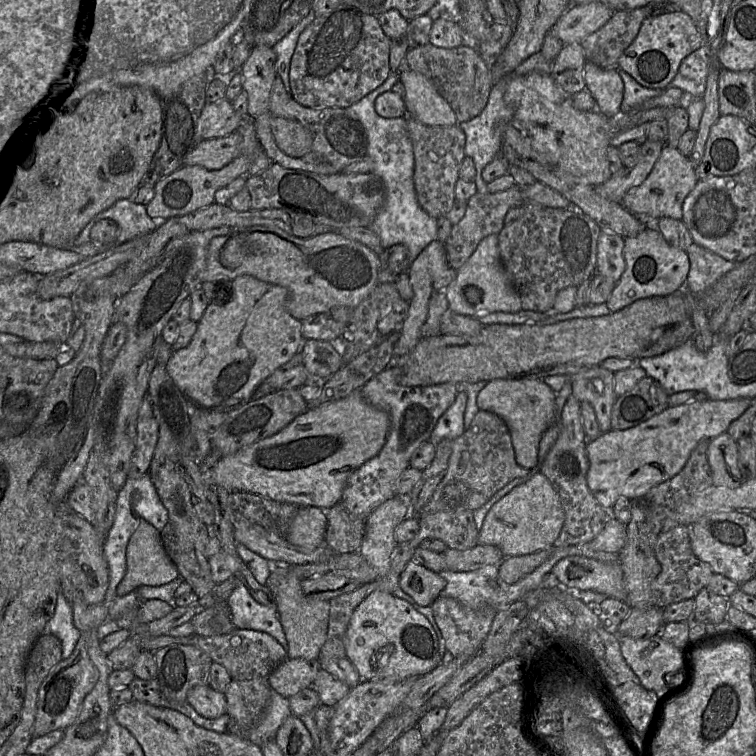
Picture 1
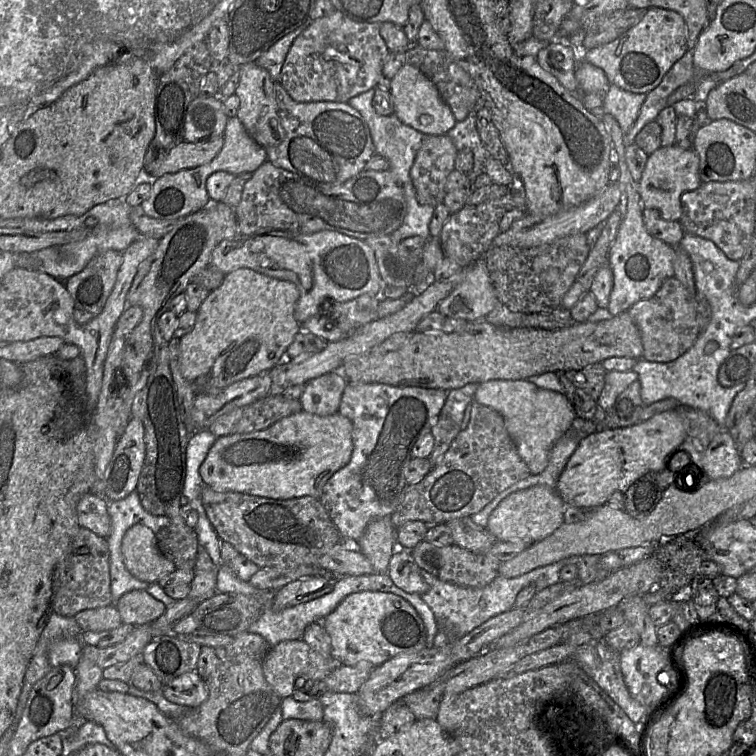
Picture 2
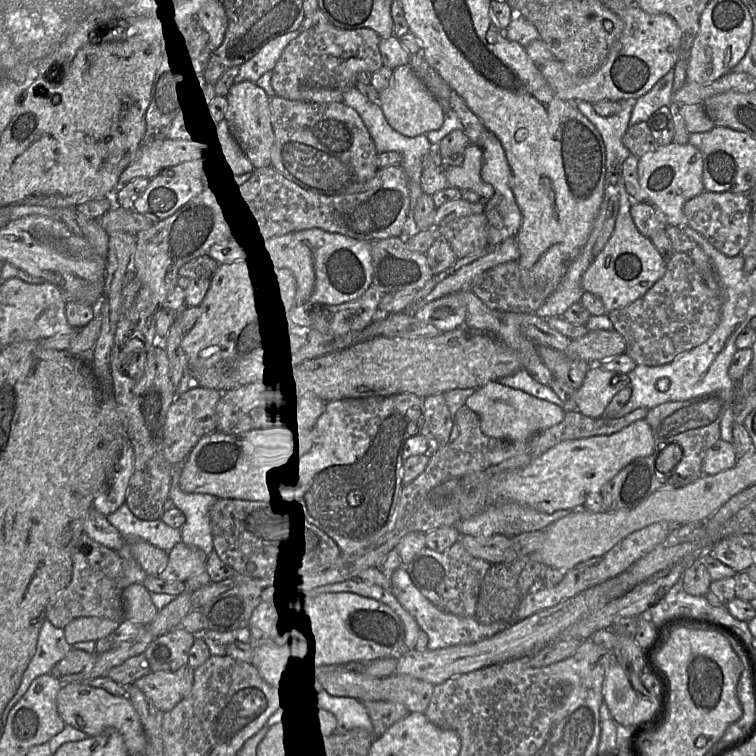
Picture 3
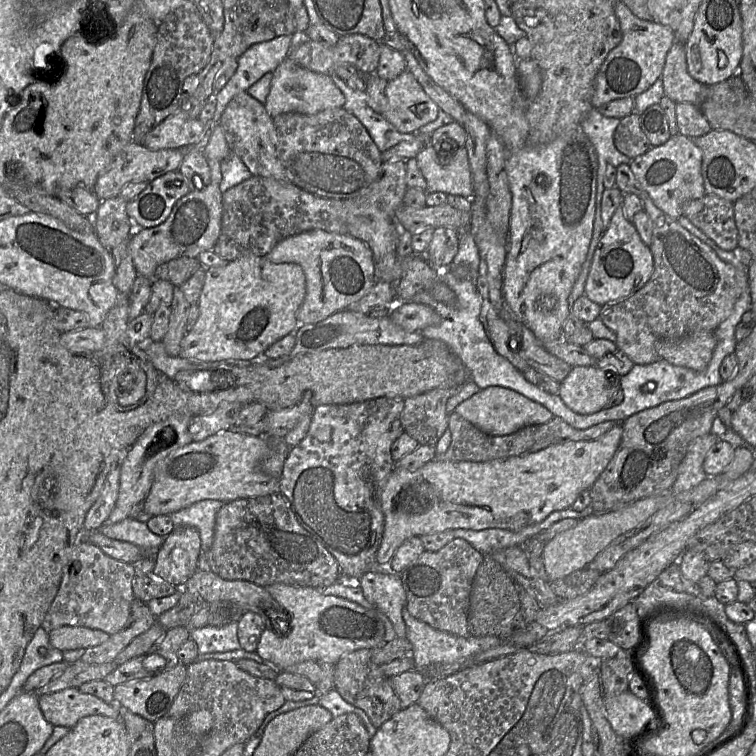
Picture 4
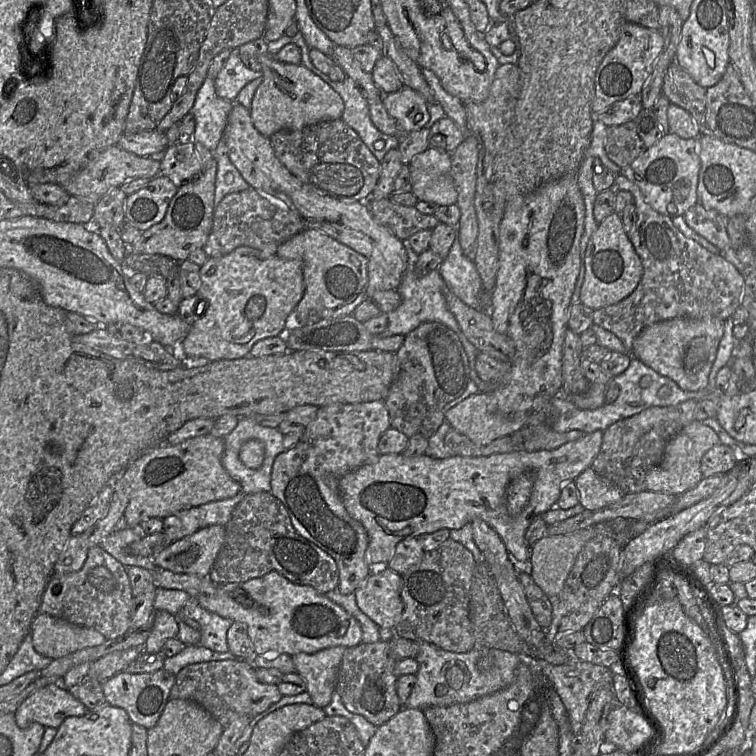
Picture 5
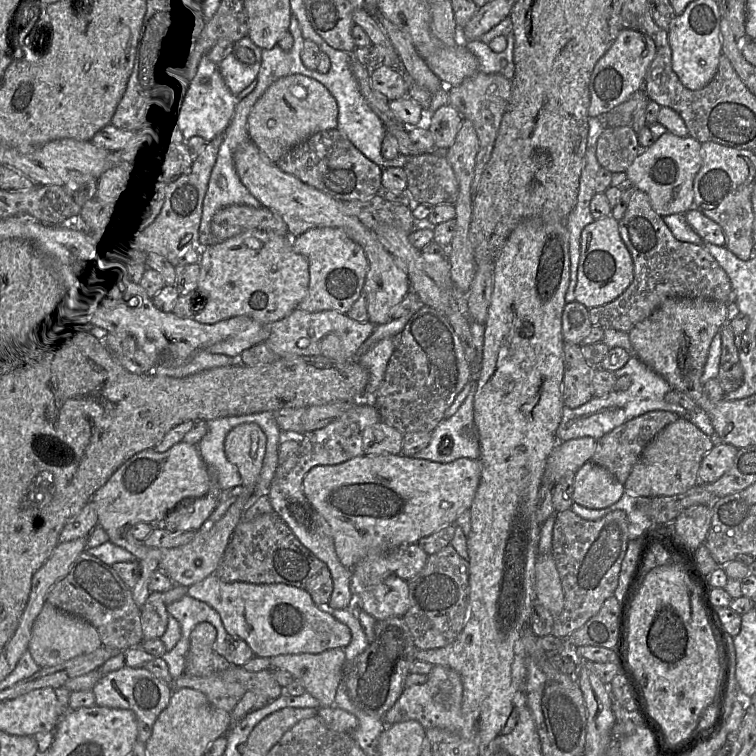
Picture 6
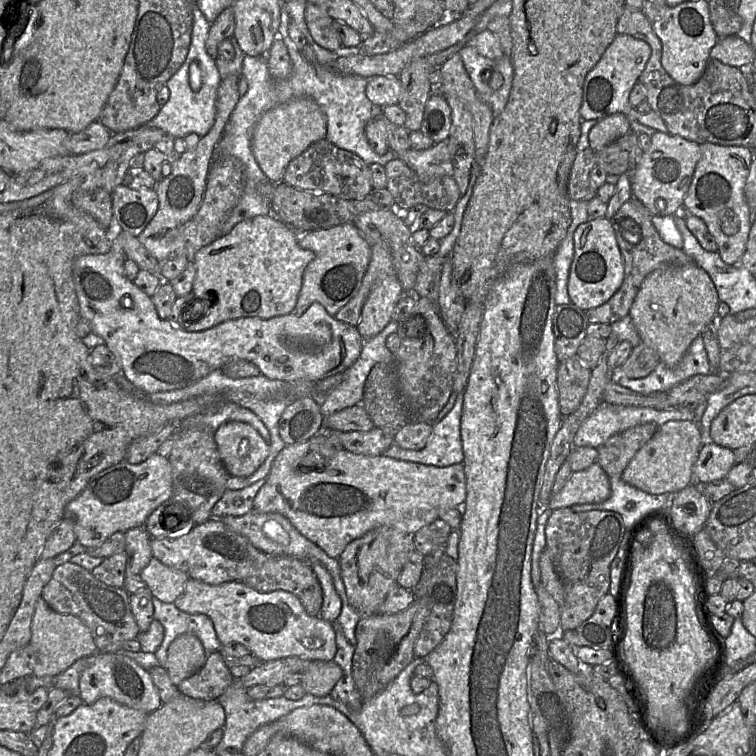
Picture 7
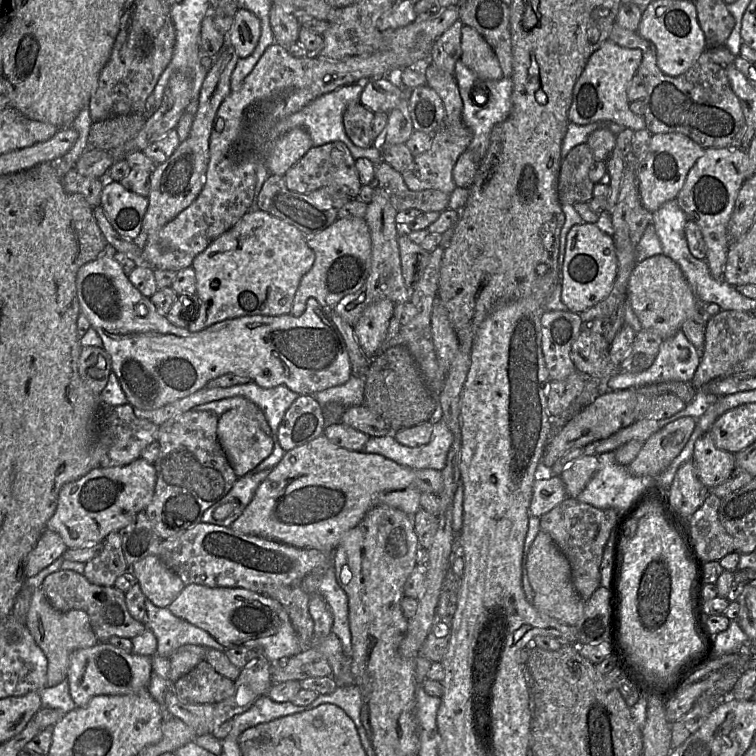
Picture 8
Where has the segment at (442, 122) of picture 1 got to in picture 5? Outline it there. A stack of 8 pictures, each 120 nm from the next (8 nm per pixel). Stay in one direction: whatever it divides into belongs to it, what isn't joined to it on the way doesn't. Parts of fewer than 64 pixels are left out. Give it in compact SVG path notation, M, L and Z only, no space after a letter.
M406 85L396 92L384 94L383 103L396 121L400 134L420 130L430 120L429 103Z

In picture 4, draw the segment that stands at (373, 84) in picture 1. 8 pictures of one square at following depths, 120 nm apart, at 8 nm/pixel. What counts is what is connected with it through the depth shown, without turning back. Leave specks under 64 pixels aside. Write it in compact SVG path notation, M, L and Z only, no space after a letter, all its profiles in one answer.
M363 34L339 36L336 44L328 45L309 39L289 52L289 59L300 66L326 75L334 74L335 69L342 64L351 64L359 69L362 75L375 73L381 53L381 41L373 40Z

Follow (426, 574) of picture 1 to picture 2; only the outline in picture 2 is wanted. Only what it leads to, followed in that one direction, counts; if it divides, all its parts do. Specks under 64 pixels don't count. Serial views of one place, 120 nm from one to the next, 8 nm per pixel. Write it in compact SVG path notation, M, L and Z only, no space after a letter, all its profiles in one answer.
M396 548L386 573L394 584L407 593L422 595L429 590L421 569L412 557L411 551Z

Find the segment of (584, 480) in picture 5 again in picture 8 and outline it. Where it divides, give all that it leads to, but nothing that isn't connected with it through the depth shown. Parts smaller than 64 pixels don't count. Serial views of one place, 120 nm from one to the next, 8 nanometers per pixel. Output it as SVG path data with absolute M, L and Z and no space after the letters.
M541 470L533 484L533 494L529 506L530 516L541 517L562 501L568 494L560 475L552 475L550 470Z

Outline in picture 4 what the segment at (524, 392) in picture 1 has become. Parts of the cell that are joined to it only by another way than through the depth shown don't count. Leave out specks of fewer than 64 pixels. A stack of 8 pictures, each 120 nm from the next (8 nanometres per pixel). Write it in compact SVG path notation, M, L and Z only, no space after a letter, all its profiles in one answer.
M491 386L479 391L460 403L454 412L491 436L509 435L526 426L545 424L554 417L543 405L518 392L500 386Z

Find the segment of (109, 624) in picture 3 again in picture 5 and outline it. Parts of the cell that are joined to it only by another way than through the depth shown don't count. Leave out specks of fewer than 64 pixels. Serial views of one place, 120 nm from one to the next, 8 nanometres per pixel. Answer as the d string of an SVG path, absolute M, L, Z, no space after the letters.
M40 612L32 622L30 634L34 649L53 660L107 640L95 629Z

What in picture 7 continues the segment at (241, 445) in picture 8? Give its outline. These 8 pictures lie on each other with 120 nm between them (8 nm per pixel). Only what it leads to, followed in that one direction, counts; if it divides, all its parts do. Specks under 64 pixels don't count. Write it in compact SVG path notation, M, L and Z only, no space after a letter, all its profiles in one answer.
M223 423L214 434L222 463L232 476L252 475L270 452L270 444L250 424Z

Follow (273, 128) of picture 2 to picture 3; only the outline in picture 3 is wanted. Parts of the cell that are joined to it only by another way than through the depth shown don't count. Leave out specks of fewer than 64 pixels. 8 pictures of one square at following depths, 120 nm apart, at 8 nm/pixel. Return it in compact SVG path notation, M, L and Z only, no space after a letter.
M243 81L232 85L228 92L228 97L227 118L231 122L237 140L251 156L254 168L271 166L272 147L275 142L270 106L271 97L263 88L251 81Z

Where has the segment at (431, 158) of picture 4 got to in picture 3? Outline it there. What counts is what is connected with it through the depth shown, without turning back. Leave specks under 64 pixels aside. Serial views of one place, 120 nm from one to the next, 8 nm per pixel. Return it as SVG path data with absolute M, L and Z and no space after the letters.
M470 144L463 152L460 165L444 165L443 173L450 188L461 191L471 190L481 199L488 200L494 194L493 187L481 178L482 150L479 146Z

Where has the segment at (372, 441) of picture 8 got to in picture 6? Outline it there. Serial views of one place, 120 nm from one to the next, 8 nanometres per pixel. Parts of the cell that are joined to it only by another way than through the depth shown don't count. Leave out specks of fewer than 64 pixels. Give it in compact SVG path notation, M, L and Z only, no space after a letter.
M475 374L471 382L471 390L464 402L451 417L439 422L431 432L428 447L413 455L413 458L438 463L451 463L460 458L479 459L480 448L474 430L473 416L473 401L476 392Z

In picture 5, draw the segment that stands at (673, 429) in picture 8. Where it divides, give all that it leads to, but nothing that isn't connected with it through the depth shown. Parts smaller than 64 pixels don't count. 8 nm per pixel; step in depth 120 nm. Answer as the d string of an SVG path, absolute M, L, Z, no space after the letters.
M694 420L667 443L661 462L645 477L645 490L679 495L694 488L704 478L701 470L703 456L719 444L720 438L712 428Z

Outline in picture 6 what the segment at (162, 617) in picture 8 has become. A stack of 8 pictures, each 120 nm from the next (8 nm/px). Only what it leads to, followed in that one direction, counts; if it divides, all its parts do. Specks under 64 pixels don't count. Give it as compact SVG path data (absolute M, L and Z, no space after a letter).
M185 595L181 599L166 605L166 610L180 624L181 635L190 635L194 626L202 622L208 622L216 629L216 639L213 643L213 651L219 655L225 655L225 641L227 632L220 615L208 604Z

